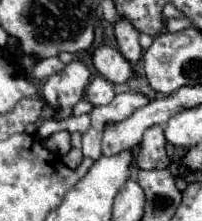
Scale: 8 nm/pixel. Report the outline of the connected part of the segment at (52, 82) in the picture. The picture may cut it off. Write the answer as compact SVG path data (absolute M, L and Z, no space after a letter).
M75 61L65 65L59 75L51 75L41 89L43 101L53 109L53 119L69 119L73 107L83 99L85 87L91 81L91 73L85 63Z

